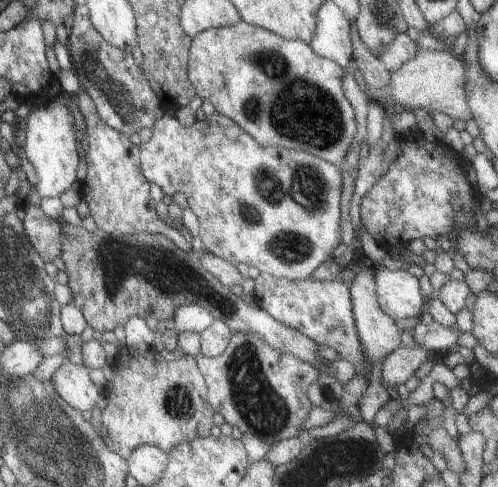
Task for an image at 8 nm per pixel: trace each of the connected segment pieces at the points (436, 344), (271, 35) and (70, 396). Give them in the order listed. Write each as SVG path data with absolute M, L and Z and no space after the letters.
M416 321L410 328L415 338L415 344L429 353L456 349L457 340L461 334L458 327L442 326L436 321L428 325Z
M242 20L235 24L227 25L226 27L221 25L219 27L207 29L192 37L189 49L189 60L187 63L187 76L191 86L195 89L197 96L200 97L202 101L208 100L208 102L212 103L212 106L216 109L215 113L230 118L257 144L264 146L274 144L274 146L282 146L289 149L308 152L334 165L340 164L340 162L344 160L348 149L358 132L358 124L356 122L354 109L352 108L350 101L344 96L344 91L342 91L342 76L344 76L344 72L345 69L339 64L336 64L333 60L318 56L306 42L278 36L275 32L270 32L265 28L256 27L255 25L246 23Z
M64 361L52 375L52 384L60 398L77 411L91 410L98 400L98 389L89 375L89 367Z

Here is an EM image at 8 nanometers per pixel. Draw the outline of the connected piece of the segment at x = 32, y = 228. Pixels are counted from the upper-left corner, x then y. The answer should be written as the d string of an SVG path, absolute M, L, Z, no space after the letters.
M28 204L24 212L20 212L23 220L23 228L25 229L28 241L36 250L36 253L43 259L44 262L53 262L61 255L61 229L60 220L53 220L45 216L39 206Z

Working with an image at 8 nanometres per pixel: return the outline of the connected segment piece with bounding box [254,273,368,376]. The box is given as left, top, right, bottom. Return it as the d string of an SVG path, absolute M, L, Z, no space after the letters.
M260 273L254 278L254 283L255 301L259 309L264 309L274 320L304 334L319 346L336 350L340 360L346 360L356 368L355 374L366 376L364 370L368 368L368 362L358 340L350 288L342 278L314 280L309 277L293 281Z

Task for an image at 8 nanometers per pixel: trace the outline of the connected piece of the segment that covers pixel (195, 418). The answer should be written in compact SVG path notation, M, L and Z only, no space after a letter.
M155 346L149 349L118 350L112 364L114 378L103 394L109 405L101 411L101 429L99 434L108 448L127 459L135 448L142 445L156 446L164 452L183 442L210 435L214 422L210 420L216 410L206 403L207 386L200 374L196 358L184 355L178 360L166 360Z

